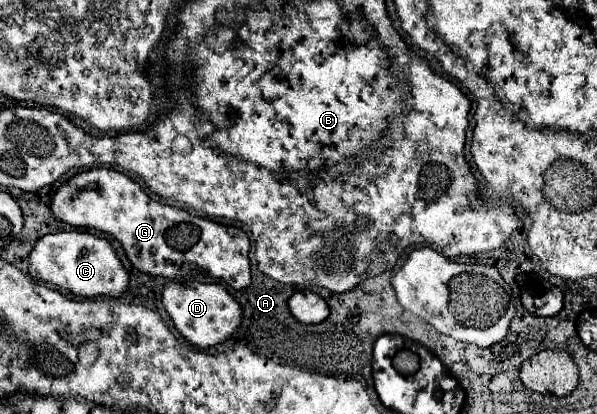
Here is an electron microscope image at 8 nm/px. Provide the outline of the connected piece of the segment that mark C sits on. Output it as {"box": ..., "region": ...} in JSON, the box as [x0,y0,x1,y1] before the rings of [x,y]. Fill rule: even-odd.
{"box":[29,230,129,298],"region":[[[79,230],[55,232],[39,238],[29,254],[29,274],[35,280],[69,288],[75,296],[83,298],[93,296],[119,298],[129,288],[129,274],[125,272],[109,240]]]}

